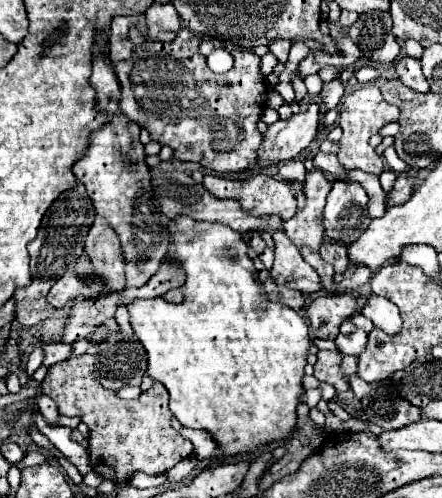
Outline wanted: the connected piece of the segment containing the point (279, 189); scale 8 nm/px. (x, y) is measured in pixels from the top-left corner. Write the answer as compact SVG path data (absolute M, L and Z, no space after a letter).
M257 173L249 179L243 179L243 181L235 181L235 179L225 179L225 177L215 177L215 175L205 175L203 179L203 185L205 189L219 197L219 199L239 199L243 209L245 211L251 211L253 215L271 215L271 213L277 213L281 215L283 219L291 219L295 215L295 195L293 195L293 187L287 183L287 181L277 181L275 177L271 175L263 175L263 173Z

